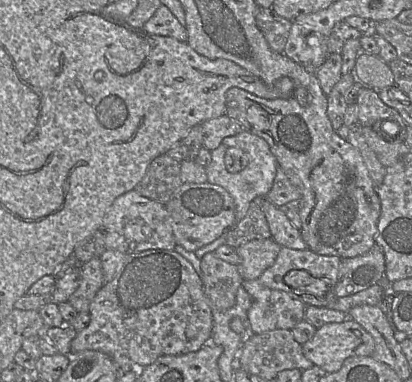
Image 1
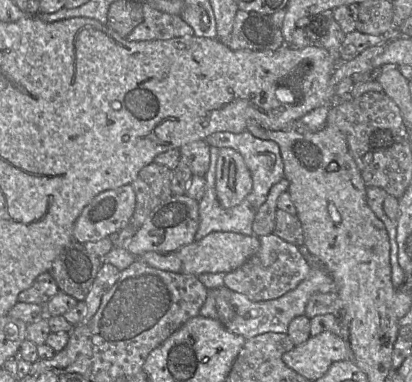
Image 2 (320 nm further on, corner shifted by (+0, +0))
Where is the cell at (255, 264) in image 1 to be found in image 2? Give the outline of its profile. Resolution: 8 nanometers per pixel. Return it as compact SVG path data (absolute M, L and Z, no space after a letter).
M212 232L200 241L188 244L175 253L182 262L181 273L199 276L203 273L229 273L243 265L260 248L260 238L255 234Z

